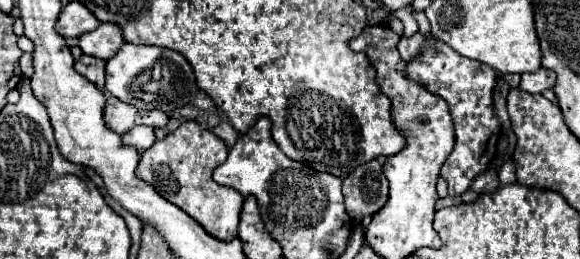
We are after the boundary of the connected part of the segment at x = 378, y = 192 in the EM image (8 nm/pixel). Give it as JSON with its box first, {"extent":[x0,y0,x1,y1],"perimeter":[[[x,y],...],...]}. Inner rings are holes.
{"extent":[342,160,388,222],"perimeter":[[[370,160],[358,166],[344,178],[342,184],[344,202],[350,218],[360,222],[364,216],[372,216],[388,202],[388,180],[378,160]]]}

